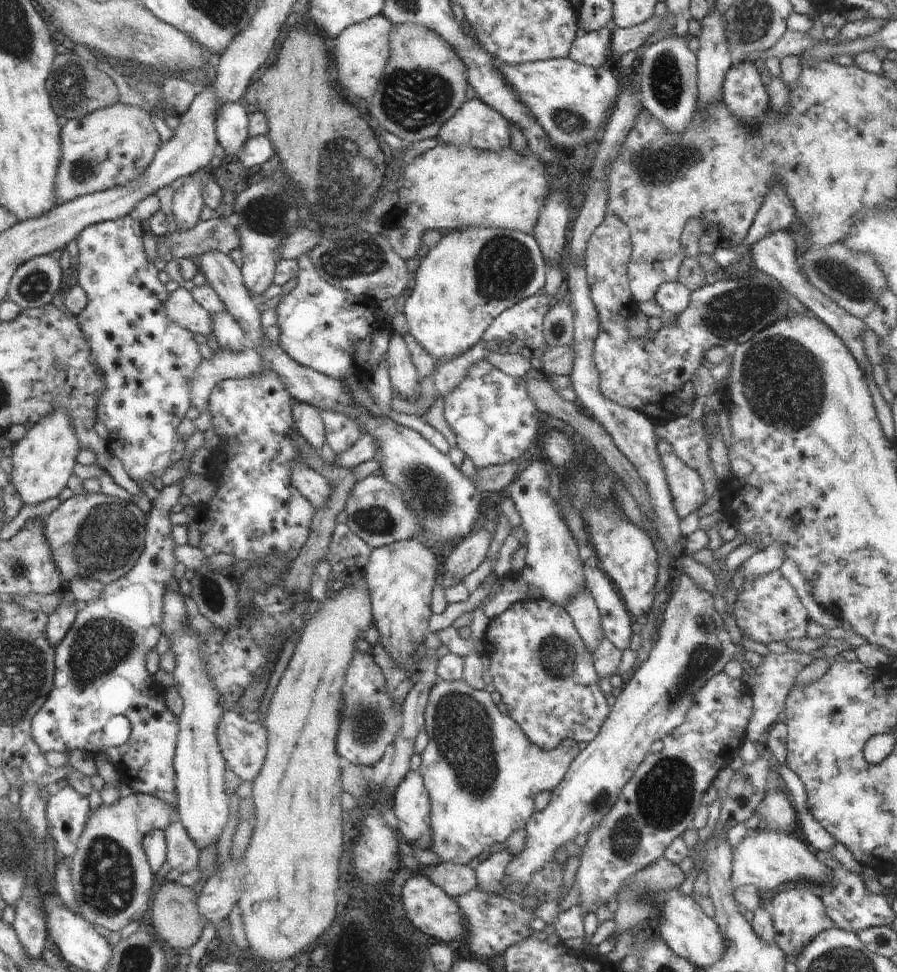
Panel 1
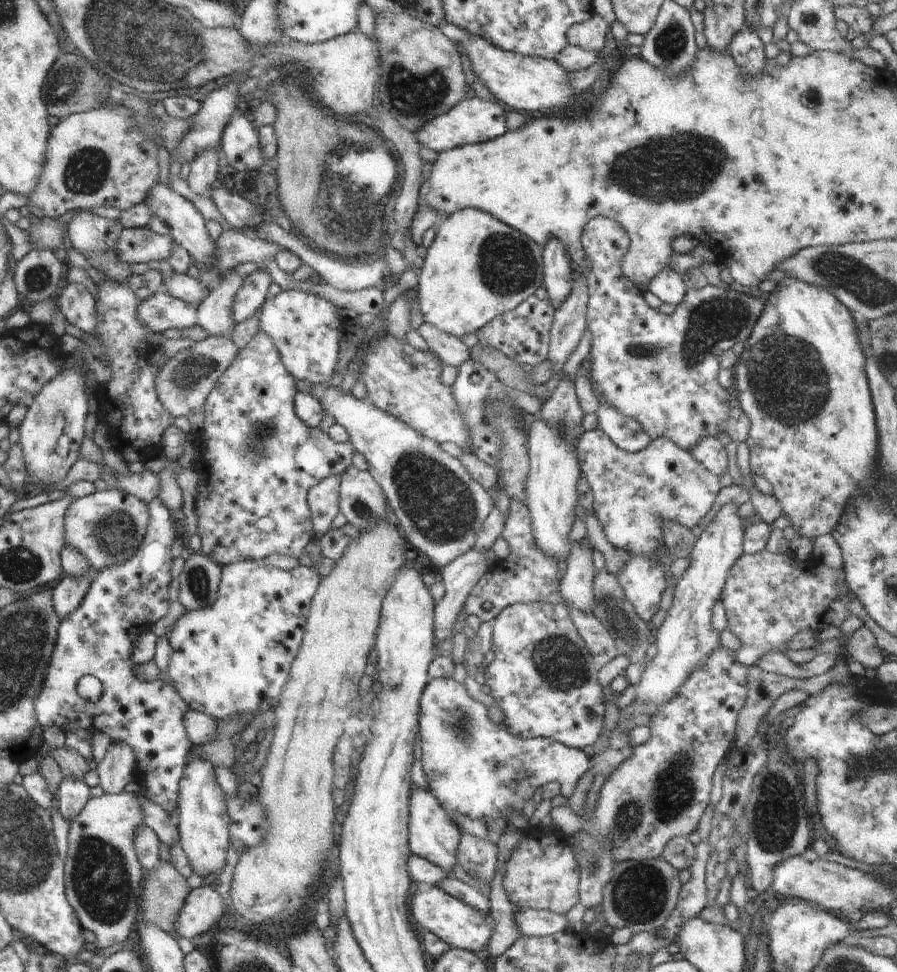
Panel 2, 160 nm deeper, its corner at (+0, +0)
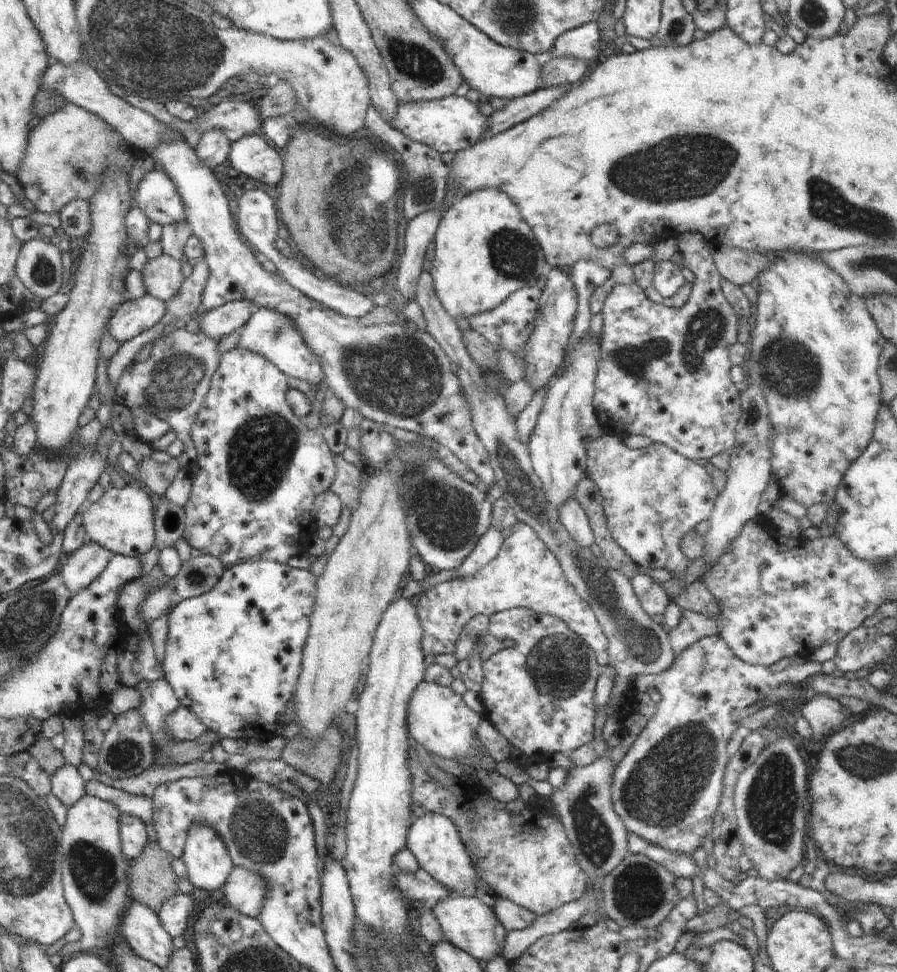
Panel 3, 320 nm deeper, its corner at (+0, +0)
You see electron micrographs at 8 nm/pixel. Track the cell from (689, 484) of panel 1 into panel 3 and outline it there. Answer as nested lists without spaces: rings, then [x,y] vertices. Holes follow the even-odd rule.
[[[600,435],[596,439],[587,439],[586,442],[587,465],[585,466],[585,472],[591,480],[596,483],[596,486],[598,486],[599,491],[601,492],[603,498],[603,511],[605,512],[605,517],[607,518],[607,527],[612,535],[612,538],[616,541],[616,544],[618,544],[618,546],[626,552],[626,554],[643,572],[648,572],[649,570],[654,569],[667,570],[670,573],[671,580],[679,579],[681,576],[684,576],[684,573],[687,571],[687,566],[690,565],[691,560],[687,559],[686,556],[683,555],[680,543],[682,542],[684,536],[686,536],[691,530],[695,530],[699,522],[702,522],[702,520],[709,520],[711,514],[713,513],[717,496],[719,495],[713,485],[713,482],[711,481],[711,476],[705,468],[700,464],[697,464],[696,461],[690,460],[689,458],[678,454],[669,446],[660,443],[652,443],[649,447],[645,447],[643,449],[630,449],[623,443],[623,440],[612,435]]]

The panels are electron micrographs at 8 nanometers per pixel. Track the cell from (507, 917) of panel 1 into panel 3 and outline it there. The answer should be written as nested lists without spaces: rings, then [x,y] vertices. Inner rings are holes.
[[[421,869],[414,874],[398,871],[398,878],[394,878],[394,884],[407,900],[422,900],[429,904],[451,897],[446,886],[442,886],[436,878],[432,878],[428,872]]]

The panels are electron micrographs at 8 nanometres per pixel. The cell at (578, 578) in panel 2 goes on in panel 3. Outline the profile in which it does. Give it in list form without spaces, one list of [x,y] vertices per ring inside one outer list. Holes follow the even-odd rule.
[[[575,497],[566,499],[563,506],[558,507],[557,511],[560,522],[572,535],[572,538],[575,538],[583,547],[590,548],[595,543],[588,517]]]

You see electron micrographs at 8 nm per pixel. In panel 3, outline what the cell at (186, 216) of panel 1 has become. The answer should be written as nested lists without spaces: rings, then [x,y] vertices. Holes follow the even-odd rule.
[[[208,130],[203,134],[194,148],[202,166],[213,171],[228,158],[231,141],[220,130]]]

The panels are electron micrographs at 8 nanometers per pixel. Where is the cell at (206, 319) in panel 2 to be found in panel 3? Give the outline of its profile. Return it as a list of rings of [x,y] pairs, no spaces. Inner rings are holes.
[[[178,138],[172,142],[164,142],[150,150],[154,162],[162,168],[170,180],[174,183],[182,204],[186,206],[186,221],[190,231],[204,246],[202,259],[208,264],[210,274],[208,284],[201,296],[200,313],[210,312],[215,308],[221,308],[230,301],[238,301],[241,298],[251,298],[256,306],[274,308],[294,320],[298,326],[300,336],[308,344],[310,352],[318,358],[318,364],[323,372],[324,384],[328,384],[330,394],[336,395],[345,408],[354,408],[364,419],[383,425],[410,430],[414,434],[428,437],[439,443],[445,452],[455,454],[469,469],[479,478],[478,487],[487,491],[495,484],[495,474],[492,470],[488,451],[476,434],[473,427],[471,412],[463,394],[459,378],[450,369],[451,360],[446,356],[442,347],[430,336],[427,331],[420,332],[417,327],[400,326],[398,323],[373,326],[363,326],[356,318],[345,317],[338,311],[325,308],[314,299],[304,296],[293,286],[290,286],[277,272],[266,271],[257,257],[255,257],[236,234],[236,228],[232,220],[232,209],[225,190],[220,186],[215,174],[202,166],[194,148],[190,148],[185,138]]]

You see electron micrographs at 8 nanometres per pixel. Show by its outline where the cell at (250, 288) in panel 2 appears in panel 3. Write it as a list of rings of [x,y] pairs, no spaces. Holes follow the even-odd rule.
[[[241,298],[227,302],[221,308],[210,312],[199,313],[197,319],[200,323],[200,333],[220,342],[222,338],[238,331],[248,322],[252,316],[251,305],[254,304],[251,298]]]

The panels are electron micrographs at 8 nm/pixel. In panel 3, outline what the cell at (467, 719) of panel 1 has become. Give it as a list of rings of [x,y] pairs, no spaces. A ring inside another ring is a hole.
[[[424,681],[414,690],[406,723],[408,733],[418,744],[421,744],[428,754],[434,754],[441,759],[455,760],[464,764],[467,758],[480,756],[482,747],[478,738],[479,725],[482,716],[472,712],[461,695],[456,694],[450,687]]]

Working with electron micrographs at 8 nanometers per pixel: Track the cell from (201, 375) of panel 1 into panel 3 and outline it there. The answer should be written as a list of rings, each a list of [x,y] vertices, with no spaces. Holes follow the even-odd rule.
[[[183,327],[169,335],[162,336],[152,346],[147,360],[132,361],[120,378],[119,394],[124,394],[124,404],[138,408],[138,404],[166,420],[176,431],[177,439],[184,444],[184,451],[178,457],[182,467],[194,462],[196,447],[190,438],[190,428],[210,388],[212,374],[218,370],[221,354],[218,343],[206,334],[189,333]]]

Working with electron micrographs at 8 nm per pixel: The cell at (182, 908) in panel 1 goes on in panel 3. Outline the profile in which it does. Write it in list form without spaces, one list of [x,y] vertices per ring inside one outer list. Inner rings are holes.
[[[149,840],[138,859],[129,861],[128,879],[131,899],[158,914],[162,904],[180,894],[178,876],[172,869],[174,858],[157,842]]]

